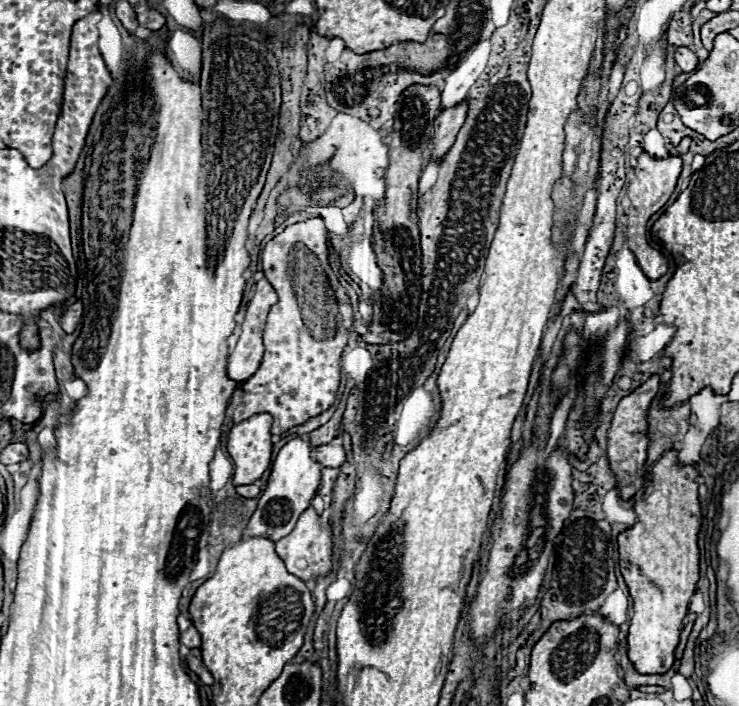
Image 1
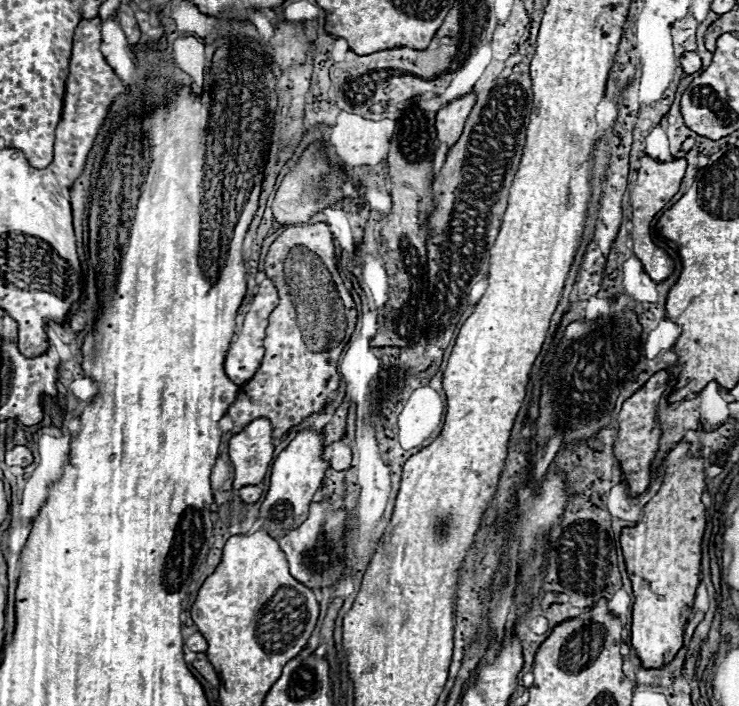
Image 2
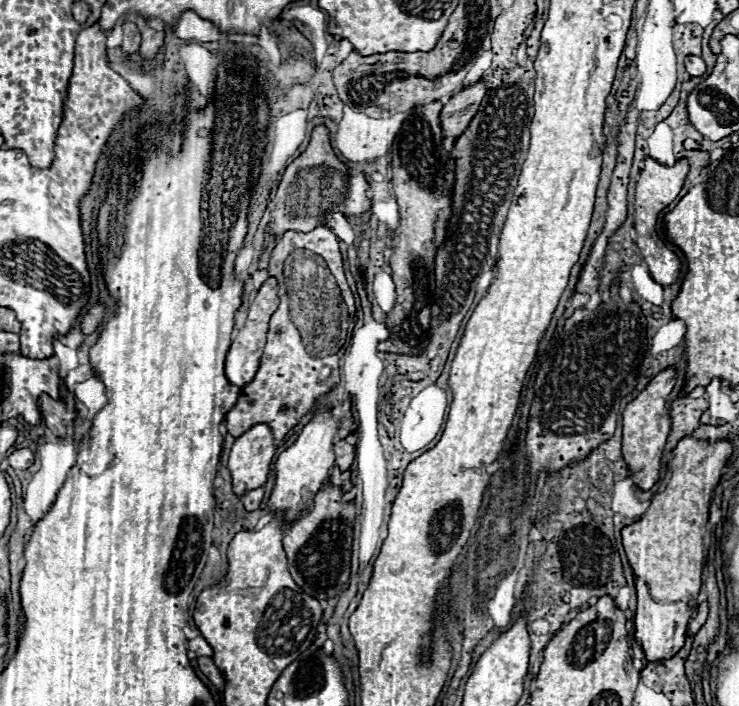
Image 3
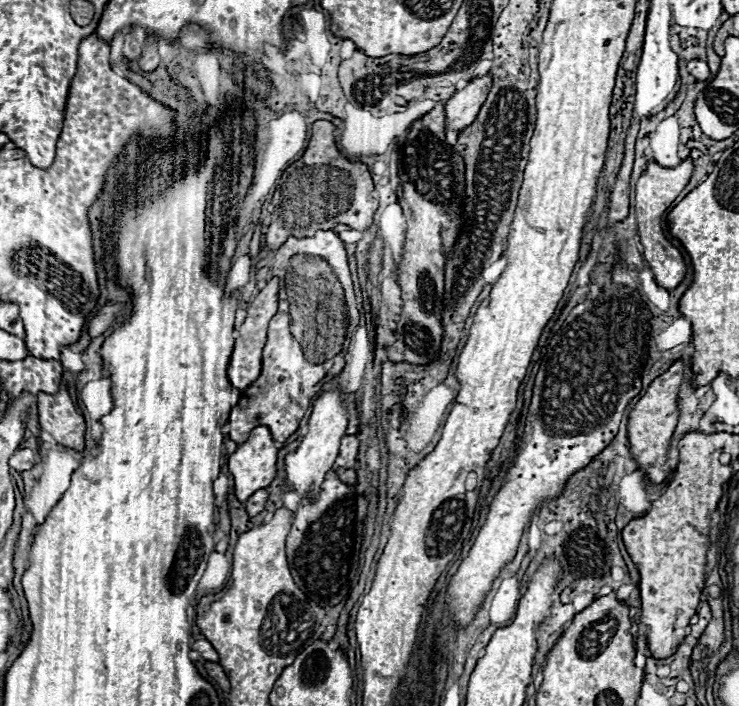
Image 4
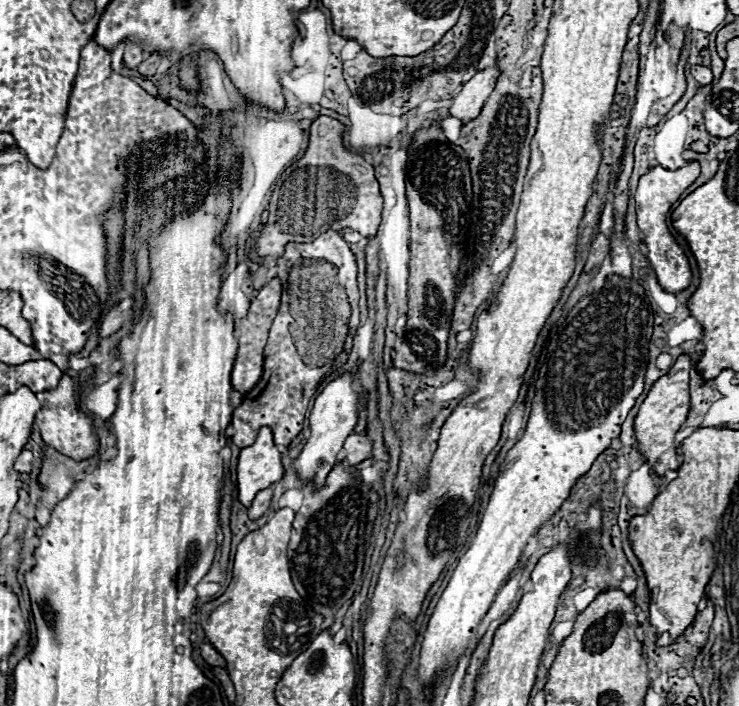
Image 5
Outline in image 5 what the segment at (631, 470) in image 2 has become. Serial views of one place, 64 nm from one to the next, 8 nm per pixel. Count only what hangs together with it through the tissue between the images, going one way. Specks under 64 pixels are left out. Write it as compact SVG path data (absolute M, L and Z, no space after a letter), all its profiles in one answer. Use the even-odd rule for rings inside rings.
M682 354L674 362L670 372L654 382L652 390L648 392L648 396L642 402L640 412L634 420L640 450L646 456L646 460L652 464L652 468L658 476L664 476L666 470L676 470L680 466L680 464L670 464L670 462L678 458L678 448L674 444L674 438L676 438L678 430L682 428L682 424L686 422L688 412L690 412L690 368L692 368L690 356Z

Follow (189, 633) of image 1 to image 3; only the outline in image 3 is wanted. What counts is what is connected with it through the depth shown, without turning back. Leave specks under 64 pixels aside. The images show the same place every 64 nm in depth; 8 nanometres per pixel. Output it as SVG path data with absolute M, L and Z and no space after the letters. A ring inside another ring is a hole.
M202 636L190 640L190 642L188 642L188 648L190 648L192 652L196 652L198 656L206 656L206 658L212 658L212 654L214 654L212 648L208 646L208 642L206 642Z

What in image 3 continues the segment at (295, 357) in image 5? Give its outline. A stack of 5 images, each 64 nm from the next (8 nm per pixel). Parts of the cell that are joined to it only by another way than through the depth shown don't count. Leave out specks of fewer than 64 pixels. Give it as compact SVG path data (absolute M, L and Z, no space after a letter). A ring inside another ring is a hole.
M280 298L280 306L272 314L272 320L270 320L268 342L260 360L258 374L254 376L250 384L242 388L236 406L226 416L228 434L234 438L240 438L246 430L250 430L250 426L264 422L272 428L274 440L282 440L300 422L300 418L310 408L314 408L316 400L320 400L326 392L331 391L340 382L339 362L344 350L346 350L345 345L338 354L328 356L320 362L318 358L308 356L300 342L298 330L292 324L288 298ZM322 363L326 363L325 366L322 366ZM318 384L320 384L319 387Z

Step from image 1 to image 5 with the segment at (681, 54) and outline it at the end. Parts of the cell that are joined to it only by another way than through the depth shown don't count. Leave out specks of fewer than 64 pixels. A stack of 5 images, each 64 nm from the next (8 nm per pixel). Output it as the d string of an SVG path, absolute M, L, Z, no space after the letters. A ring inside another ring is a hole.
M692 66L692 76L698 80L700 86L708 86L708 84L712 84L712 80L714 80L712 70L706 68L706 66Z

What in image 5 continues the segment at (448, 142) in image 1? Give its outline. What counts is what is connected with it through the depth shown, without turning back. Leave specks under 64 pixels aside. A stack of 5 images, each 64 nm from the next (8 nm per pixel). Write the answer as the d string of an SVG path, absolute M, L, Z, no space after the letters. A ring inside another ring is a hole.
M496 64L480 70L472 80L464 84L462 92L456 98L452 98L450 114L454 118L460 118L462 122L474 120L480 114L486 98L492 94L498 76L500 76L500 68Z

